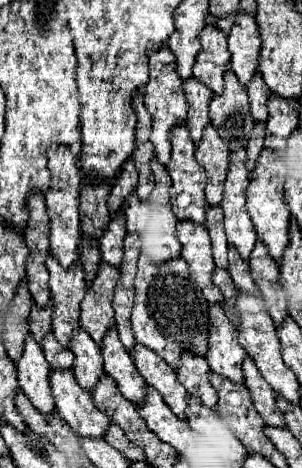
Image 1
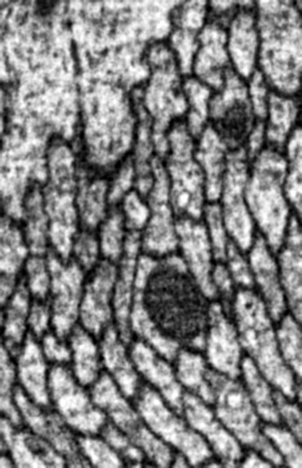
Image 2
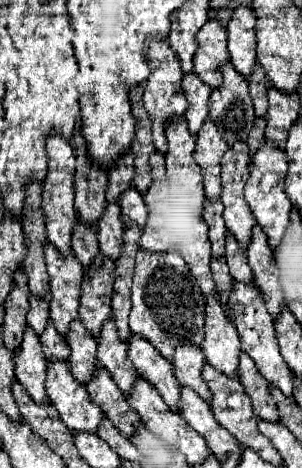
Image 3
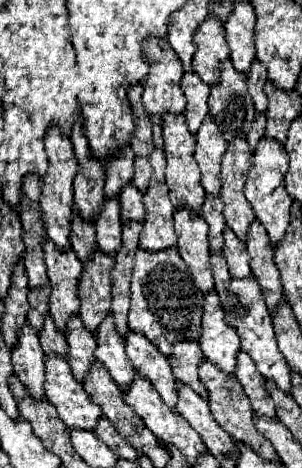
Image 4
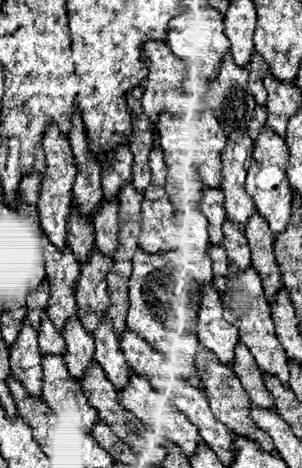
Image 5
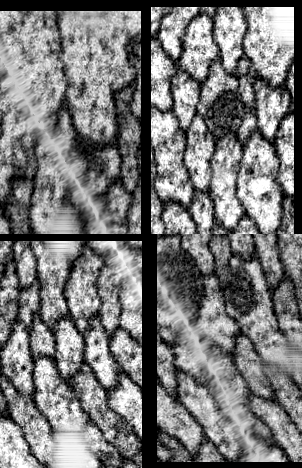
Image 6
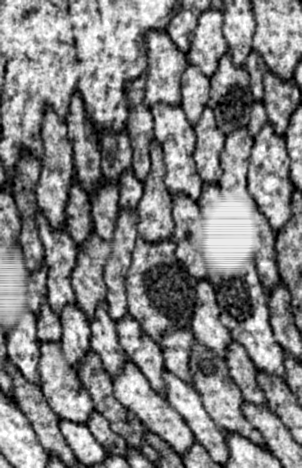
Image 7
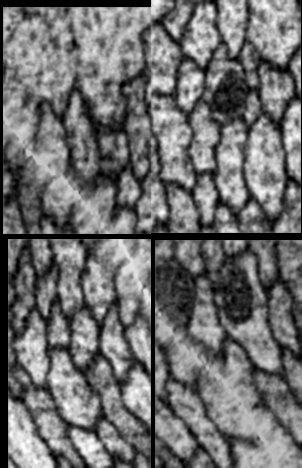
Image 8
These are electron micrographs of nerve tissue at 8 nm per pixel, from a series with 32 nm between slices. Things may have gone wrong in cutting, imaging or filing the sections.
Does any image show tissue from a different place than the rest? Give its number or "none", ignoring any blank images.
none

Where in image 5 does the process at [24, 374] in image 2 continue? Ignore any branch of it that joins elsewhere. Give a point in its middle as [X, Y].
[25, 358]

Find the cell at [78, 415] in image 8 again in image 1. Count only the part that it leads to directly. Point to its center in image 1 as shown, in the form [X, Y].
[75, 406]

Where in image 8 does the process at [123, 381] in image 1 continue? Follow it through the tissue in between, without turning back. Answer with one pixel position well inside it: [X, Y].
[114, 346]

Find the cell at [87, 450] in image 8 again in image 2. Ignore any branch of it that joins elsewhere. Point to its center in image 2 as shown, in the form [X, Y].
[96, 450]

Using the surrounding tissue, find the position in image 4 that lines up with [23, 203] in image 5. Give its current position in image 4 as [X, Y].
[24, 199]

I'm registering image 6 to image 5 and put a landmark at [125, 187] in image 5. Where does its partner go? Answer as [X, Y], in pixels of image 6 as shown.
[114, 191]

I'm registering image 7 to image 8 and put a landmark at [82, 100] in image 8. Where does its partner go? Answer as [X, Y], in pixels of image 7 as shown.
[83, 98]

